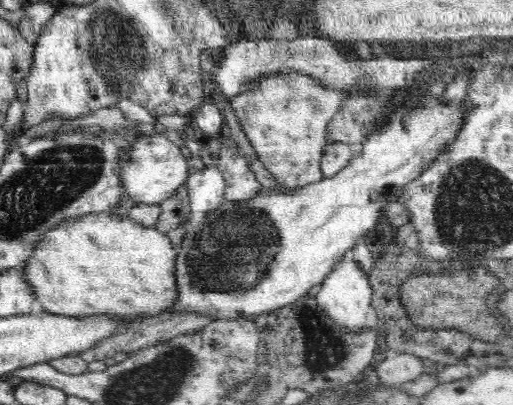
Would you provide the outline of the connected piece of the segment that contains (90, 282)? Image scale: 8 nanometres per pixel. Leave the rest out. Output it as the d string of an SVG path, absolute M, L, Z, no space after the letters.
M109 212L86 214L57 224L38 244L31 257L22 263L23 275L35 300L48 313L67 317L110 315L118 323L127 323L142 315L163 313L177 301L177 251L170 238L155 226L147 227Z

